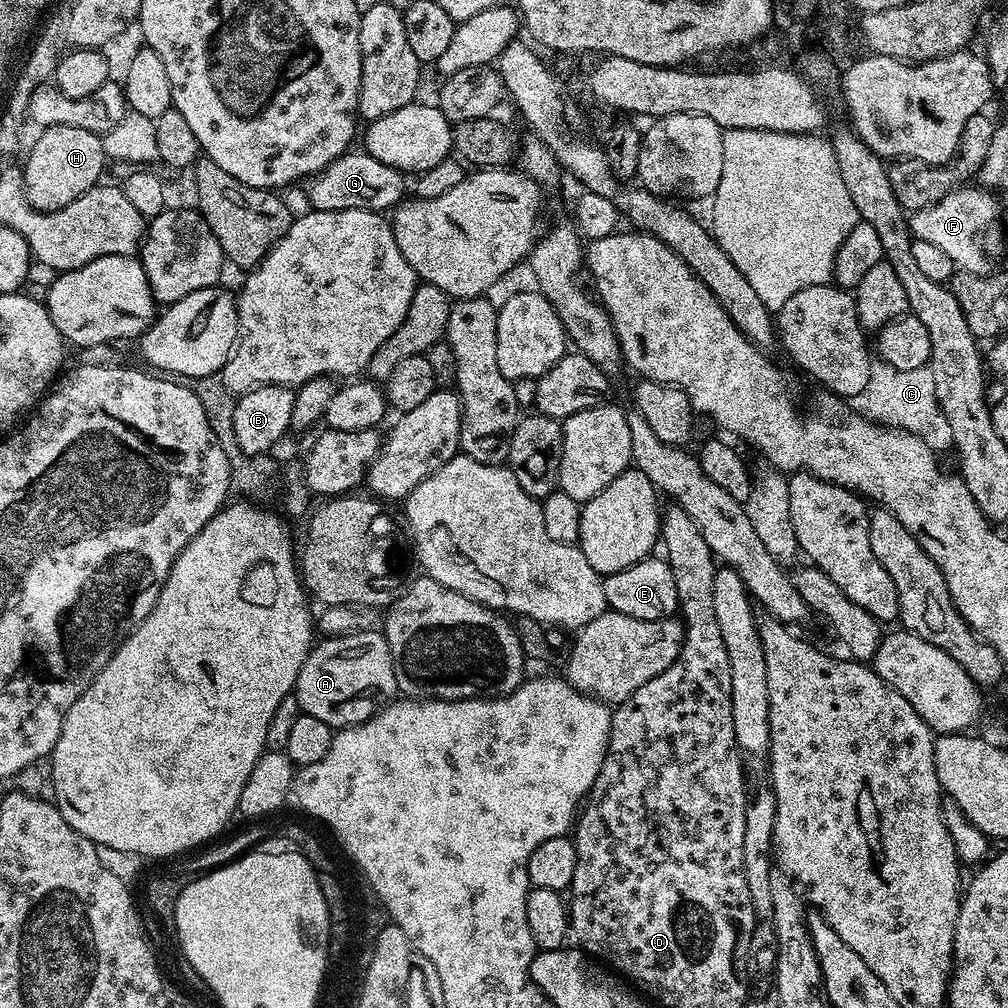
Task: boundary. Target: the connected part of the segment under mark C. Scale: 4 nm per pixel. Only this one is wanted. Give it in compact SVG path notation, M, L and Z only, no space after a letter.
M873 361L869 381L861 393L849 399L849 407L857 416L887 427L905 429L921 438L933 452L943 454L952 448L953 434L950 424L942 414L934 391L934 374L929 365L913 370L898 370L888 363Z

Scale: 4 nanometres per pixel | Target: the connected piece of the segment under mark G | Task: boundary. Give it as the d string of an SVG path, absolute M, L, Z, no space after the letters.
M349 150L307 181L308 200L312 203L309 205L318 212L365 208L371 212L383 213L384 208L393 209L405 199L404 180L405 173L399 172L394 166L386 166L386 162L378 162L378 158L369 152Z

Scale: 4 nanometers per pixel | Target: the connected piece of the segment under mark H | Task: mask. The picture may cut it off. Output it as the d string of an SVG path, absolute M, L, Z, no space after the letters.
M50 125L40 132L41 136L32 144L32 149L28 152L28 157L22 163L24 192L31 208L38 208L45 212L53 212L59 208L64 208L74 198L78 198L86 190L95 188L101 183L100 174L104 170L106 157L103 150L102 139L97 133L90 130L79 129L68 125Z

